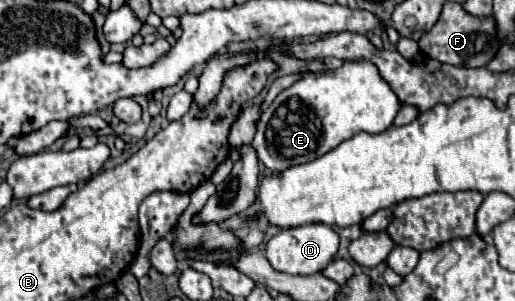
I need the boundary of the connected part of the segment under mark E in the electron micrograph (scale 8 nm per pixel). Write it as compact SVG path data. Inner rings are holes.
M365 60L345 62L341 68L331 72L307 74L291 88L283 90L261 114L251 146L255 148L257 158L271 172L279 174L291 166L299 166L327 154L359 132L385 132L393 124L399 108L397 96L391 92L389 84L383 82L375 64ZM291 102L295 102L297 110L289 110Z

